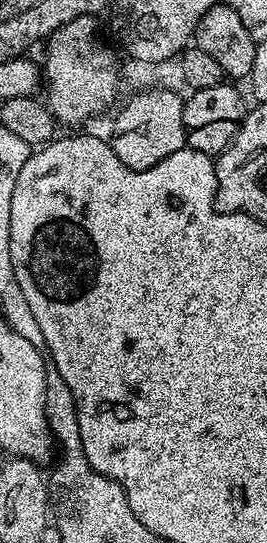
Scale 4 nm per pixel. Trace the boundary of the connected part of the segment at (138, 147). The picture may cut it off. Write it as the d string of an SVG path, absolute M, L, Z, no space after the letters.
M153 89L133 94L132 100L121 109L116 117L113 137L110 137L115 156L127 168L145 171L165 160L172 153L187 146L187 127L182 121L184 99L172 91Z

